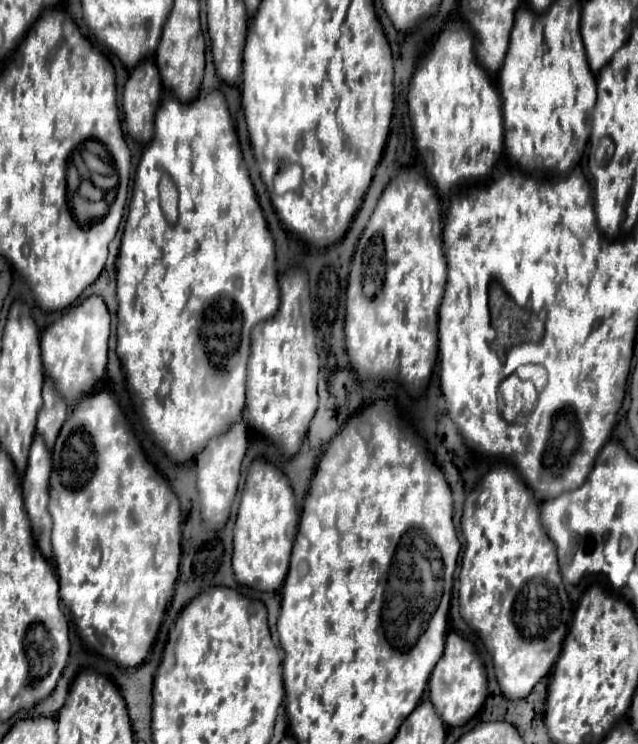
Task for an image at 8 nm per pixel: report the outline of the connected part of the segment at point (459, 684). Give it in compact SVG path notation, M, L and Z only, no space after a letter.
M453 630L447 636L443 656L433 668L433 674L429 680L429 700L437 716L441 718L441 722L449 728L455 728L455 726L467 724L483 706L485 698L487 698L487 676L485 676L483 662L475 652L473 644L469 644L461 634Z

